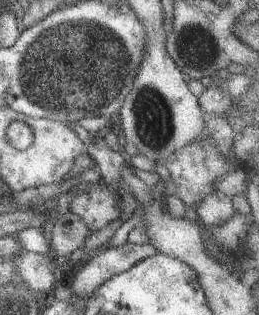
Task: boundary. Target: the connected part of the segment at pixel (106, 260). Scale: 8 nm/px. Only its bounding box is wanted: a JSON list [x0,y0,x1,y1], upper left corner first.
[71,242,158,298]

